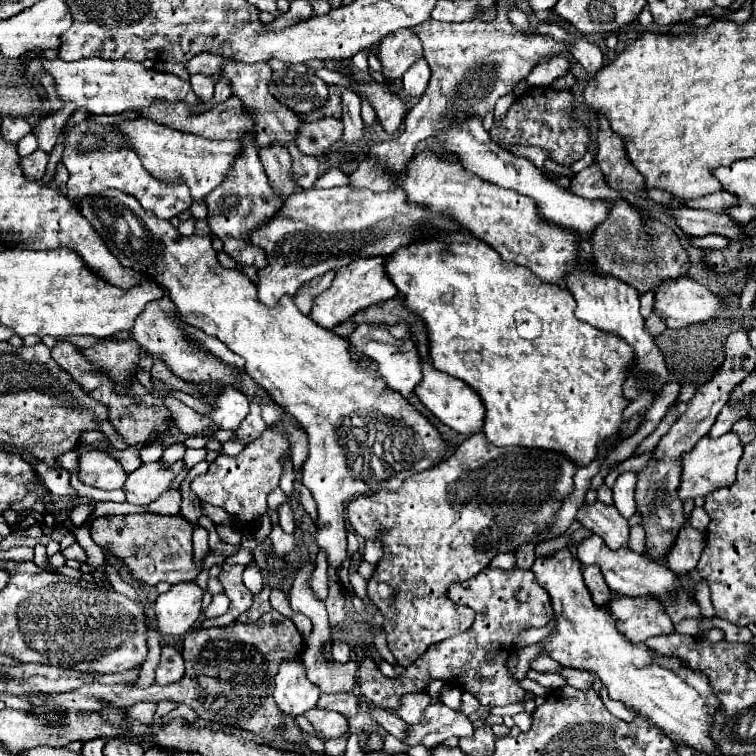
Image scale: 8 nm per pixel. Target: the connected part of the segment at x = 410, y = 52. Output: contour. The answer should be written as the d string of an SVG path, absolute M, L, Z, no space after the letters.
M398 29L380 41L378 57L384 65L386 79L392 81L402 77L422 57L422 43L412 29Z

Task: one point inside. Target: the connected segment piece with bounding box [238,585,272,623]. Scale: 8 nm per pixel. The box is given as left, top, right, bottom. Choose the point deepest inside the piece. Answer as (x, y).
(261, 605)

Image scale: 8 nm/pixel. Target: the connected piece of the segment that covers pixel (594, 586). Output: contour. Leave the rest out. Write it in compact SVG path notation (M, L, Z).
M582 565L580 569L582 569L584 583L586 583L586 587L588 587L588 591L590 591L594 603L596 603L598 607L608 605L610 599L612 599L612 591L610 591L610 587L606 585L606 581L604 581L600 569L598 569L596 565Z

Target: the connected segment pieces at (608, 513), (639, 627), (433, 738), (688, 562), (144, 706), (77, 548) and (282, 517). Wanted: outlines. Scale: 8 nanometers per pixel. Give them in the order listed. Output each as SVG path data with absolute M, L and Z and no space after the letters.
M596 501L592 507L582 505L578 509L576 519L586 529L600 535L610 549L622 549L628 545L628 537L630 537L628 519L622 517L618 509L614 509L612 505L604 505L600 501Z
M614 597L608 605L610 615L616 619L616 629L630 641L630 643L642 643L648 637L672 633L672 621L664 613L660 601L656 597Z
M432 703L424 711L424 719L418 725L410 725L406 745L426 745L436 747L448 737L470 737L474 735L474 725L468 715L452 709L444 703Z
M684 527L678 533L678 541L674 541L670 553L666 555L666 567L676 575L686 575L698 565L702 549L704 533L696 531L694 527Z
M136 703L136 705L128 707L126 713L128 713L128 717L140 719L140 723L144 723L144 725L152 725L154 713L156 713L156 703Z
M74 542L61 553L66 559L77 560L81 563L84 563L87 558L84 549L77 542Z
M288 503L280 505L280 509L278 509L278 525L280 525L286 533L294 533L294 529L296 529L294 513L292 513L292 509L290 509Z

